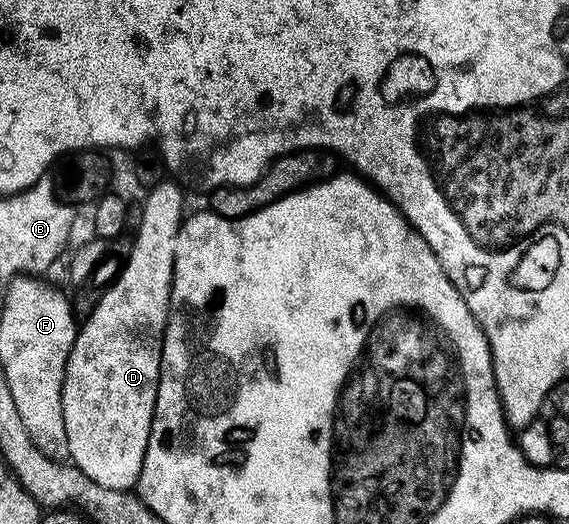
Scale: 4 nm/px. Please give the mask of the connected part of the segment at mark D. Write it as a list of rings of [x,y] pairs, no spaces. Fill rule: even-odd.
[[[165,179],[147,190],[148,198],[142,201],[142,225],[134,232],[136,242],[128,253],[128,262],[119,266],[112,284],[101,292],[94,311],[79,326],[70,359],[66,363],[62,383],[62,419],[66,423],[67,456],[71,464],[80,469],[82,475],[94,479],[98,487],[132,491],[137,488],[140,479],[160,382],[160,346],[168,322],[174,247],[186,216],[183,191],[172,179]]]

